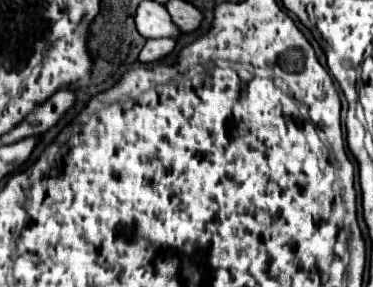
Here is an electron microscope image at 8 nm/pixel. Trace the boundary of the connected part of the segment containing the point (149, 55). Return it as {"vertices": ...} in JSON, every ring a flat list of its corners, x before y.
{"vertices":[[161,37,161,39,147,39,141,53,139,53,139,61,141,63,153,63,165,55,169,55,175,47,175,41,169,37]]}

